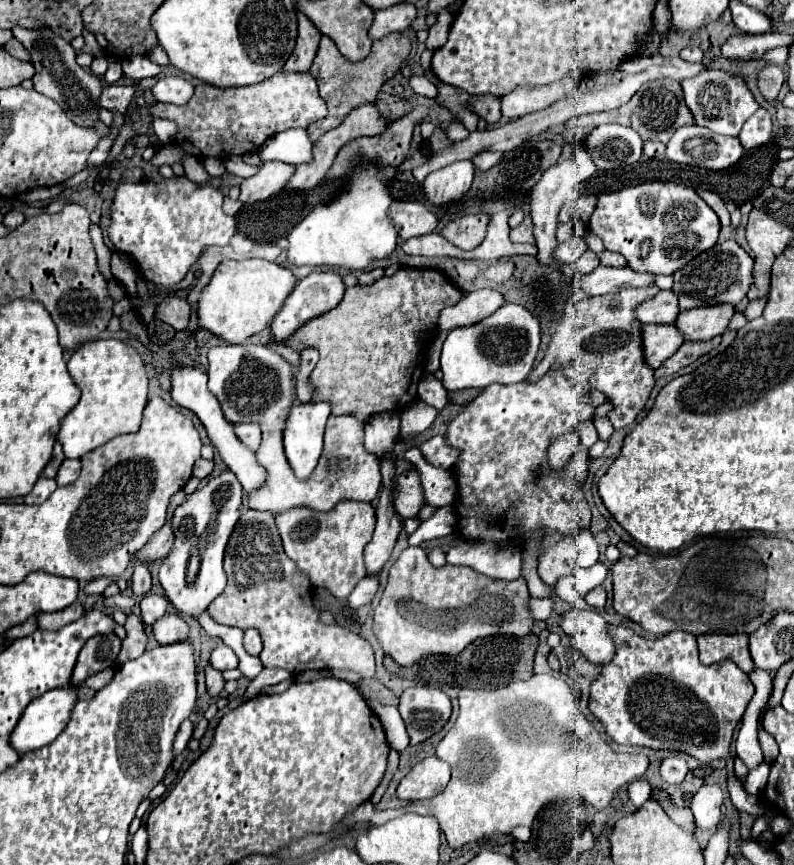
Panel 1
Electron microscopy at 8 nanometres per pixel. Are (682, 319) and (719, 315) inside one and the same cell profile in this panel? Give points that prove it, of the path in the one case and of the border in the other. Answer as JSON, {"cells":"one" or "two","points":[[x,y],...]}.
{"cells":"one","points":[[710,313]]}

